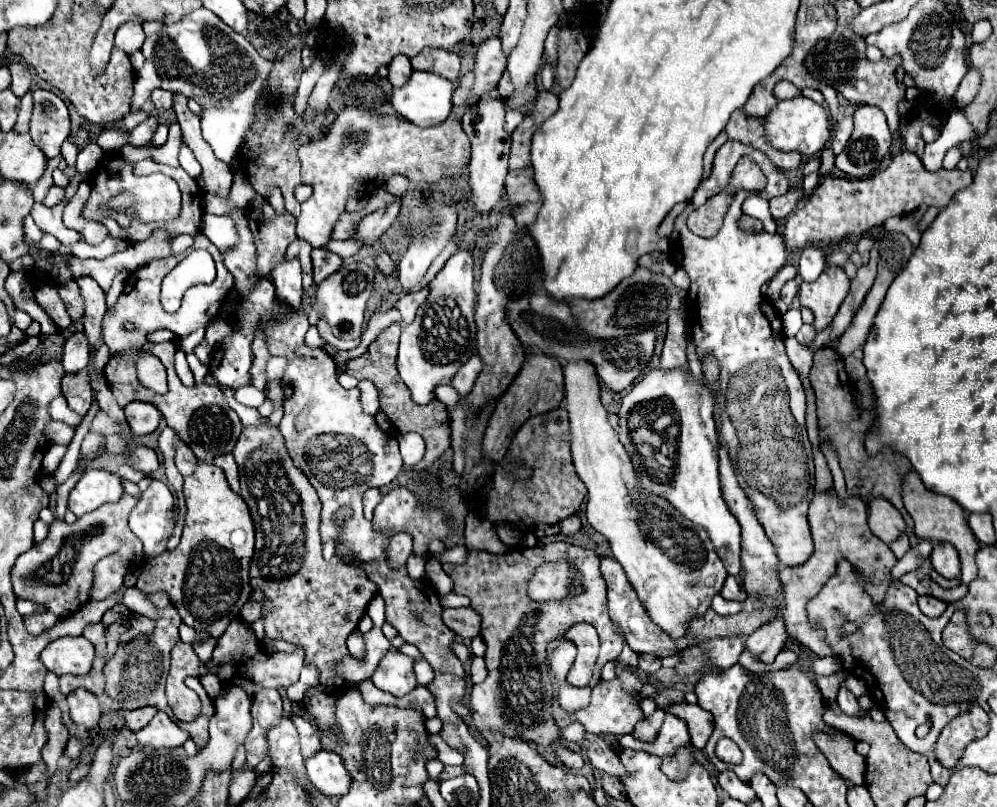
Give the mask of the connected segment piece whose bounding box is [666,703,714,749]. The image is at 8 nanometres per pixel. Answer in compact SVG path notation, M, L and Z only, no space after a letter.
M676 703L670 705L666 711L672 711L674 715L680 715L686 719L688 723L688 731L690 731L690 741L694 747L704 749L704 745L708 743L712 731L714 731L714 717L710 711L704 711L698 705L688 705L688 703Z

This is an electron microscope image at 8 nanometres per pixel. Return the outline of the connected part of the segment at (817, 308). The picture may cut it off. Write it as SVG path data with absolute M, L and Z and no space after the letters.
M826 267L820 279L800 285L798 299L804 307L812 309L816 331L824 331L832 323L848 289L850 279L840 267Z

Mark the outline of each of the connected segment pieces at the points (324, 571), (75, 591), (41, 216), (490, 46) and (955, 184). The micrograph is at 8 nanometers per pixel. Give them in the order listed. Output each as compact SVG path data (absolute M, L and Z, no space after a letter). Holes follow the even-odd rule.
M268 419L244 427L232 453L240 469L240 495L250 507L256 527L250 585L254 591L264 593L262 603L252 599L246 601L240 617L248 625L262 619L264 631L270 639L284 639L302 645L306 651L306 663L314 663L320 669L320 683L326 687L338 687L342 681L338 675L332 675L330 665L348 653L346 639L358 627L358 621L378 593L378 587L368 579L362 567L346 563L340 555L334 555L330 561L322 557L322 503L308 477L288 455L286 441L278 427L270 425ZM264 601L272 603L272 609L266 613L262 611Z
M124 493L120 503L98 507L96 511L78 517L72 525L66 521L54 521L48 537L42 543L36 543L32 551L20 555L12 567L12 585L16 597L46 601L48 611L58 619L64 619L88 603L94 581L94 567L102 557L118 553L130 567L142 563L142 543L128 527L128 515L136 503L138 499Z
M66 201L58 203L56 207L46 207L46 205L34 203L30 215L34 217L34 223L36 223L44 233L52 233L56 239L60 239L60 241L64 243L58 253L70 255L70 243L76 243L76 241L80 239L80 233L70 231L68 227L64 227L64 223L62 223L64 205L66 205Z
M492 37L484 41L476 55L476 69L474 69L476 83L472 85L472 91L480 95L488 91L488 87L496 87L502 73L506 71L506 63L508 63L508 55L504 53L500 39Z
M904 151L904 153L896 155L894 159L890 159L890 163L884 169L880 169L878 173L874 173L868 179L838 179L838 177L822 175L822 181L814 189L814 193L808 199L802 198L797 208L786 217L783 231L784 243L786 243L786 247L790 251L802 251L808 245L830 247L830 245L840 243L846 235L852 235L852 233L864 235L872 227L882 225L890 217L912 215L922 205L942 209L942 207L946 207L950 203L950 199L954 197L956 191L968 187L970 183L972 183L972 171L970 169L968 171L960 171L960 169L946 171L946 169L940 169L940 171L932 173L932 171L928 171L922 165L920 157L916 153L910 153L910 151Z

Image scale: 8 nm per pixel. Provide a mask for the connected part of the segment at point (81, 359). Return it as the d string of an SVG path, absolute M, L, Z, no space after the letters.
M74 333L64 345L62 367L66 373L78 373L88 367L90 361L90 347L84 333Z

